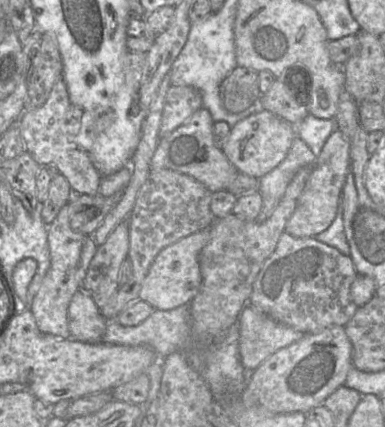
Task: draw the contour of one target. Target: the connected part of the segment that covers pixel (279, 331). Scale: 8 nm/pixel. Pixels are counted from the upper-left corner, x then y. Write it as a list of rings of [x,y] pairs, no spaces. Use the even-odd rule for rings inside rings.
[[[250,303],[241,310],[237,324],[240,361],[244,369],[250,371],[277,350],[305,336],[303,332],[274,320]]]

